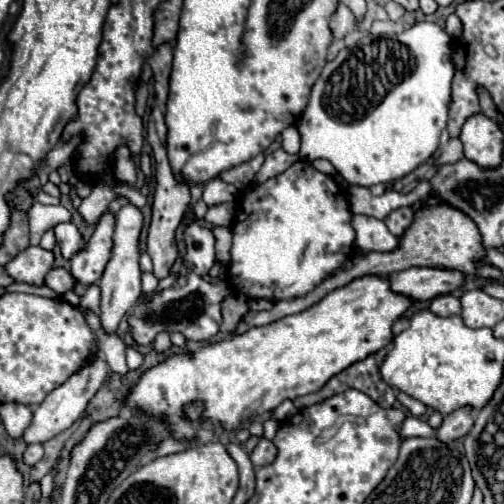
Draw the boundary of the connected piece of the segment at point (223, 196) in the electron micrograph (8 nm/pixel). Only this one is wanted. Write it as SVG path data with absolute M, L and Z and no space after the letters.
M211 180L207 182L205 186L205 192L203 192L203 200L207 206L217 206L221 202L229 202L229 200L235 200L237 196L237 188L223 182L223 180Z

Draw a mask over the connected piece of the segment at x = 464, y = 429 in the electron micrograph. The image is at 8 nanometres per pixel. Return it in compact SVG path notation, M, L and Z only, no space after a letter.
M459 408L459 410L447 414L443 418L443 424L435 430L437 440L443 440L445 444L449 444L457 438L463 438L471 430L471 424L473 424L471 414L473 414L471 408Z

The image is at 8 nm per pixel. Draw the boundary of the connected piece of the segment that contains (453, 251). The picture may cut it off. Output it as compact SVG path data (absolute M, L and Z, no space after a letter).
M429 198L425 208L415 216L415 222L411 224L411 228L401 238L401 244L399 244L397 250L385 252L385 254L367 252L365 256L353 256L343 266L339 266L327 280L323 280L319 286L315 286L315 290L307 292L307 296L299 296L299 298L291 298L291 300L279 300L279 302L273 304L271 310L249 312L249 314L243 316L243 320L249 326L265 326L265 324L271 324L271 322L275 322L283 316L307 310L309 306L313 306L321 298L325 298L329 292L347 286L351 280L357 280L357 278L363 278L363 276L389 278L391 274L395 274L399 270L405 270L405 268L411 268L411 266L447 266L447 268L453 268L453 270L461 270L461 272L479 276L483 280L489 280L489 278L491 280L501 280L503 272L493 268L493 266L481 264L479 262L481 256L483 256L483 244L481 244L481 234L479 234L475 222L471 218L467 218L463 212L451 208L449 204L443 204L437 198Z

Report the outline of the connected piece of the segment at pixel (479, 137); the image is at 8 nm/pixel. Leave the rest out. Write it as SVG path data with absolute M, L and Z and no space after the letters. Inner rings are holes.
M481 112L469 116L461 128L461 142L465 158L477 162L481 168L495 168L503 156L503 130L499 124Z

